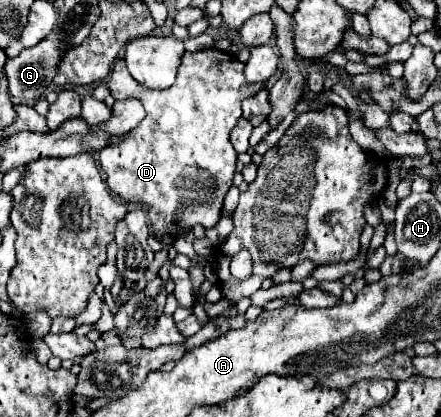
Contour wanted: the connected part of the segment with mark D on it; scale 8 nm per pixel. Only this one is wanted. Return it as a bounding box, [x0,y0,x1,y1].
[99,48,263,238]

